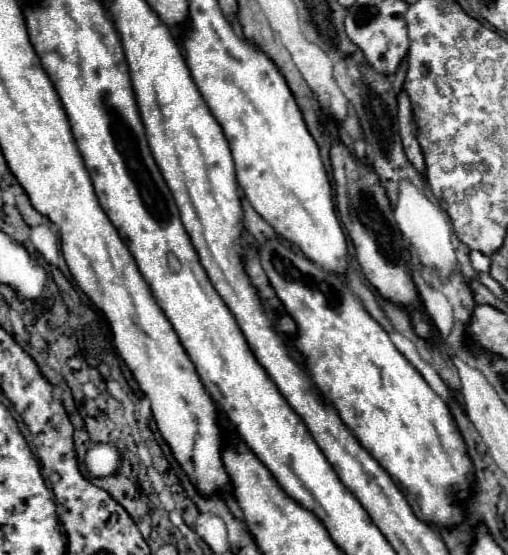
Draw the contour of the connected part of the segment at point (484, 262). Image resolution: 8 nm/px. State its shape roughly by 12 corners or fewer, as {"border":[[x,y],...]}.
{"border":[[470,251],[476,271],[488,273],[490,257],[480,251]]}

